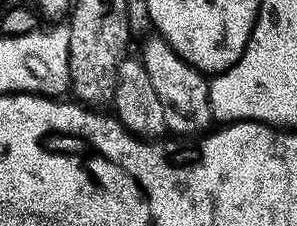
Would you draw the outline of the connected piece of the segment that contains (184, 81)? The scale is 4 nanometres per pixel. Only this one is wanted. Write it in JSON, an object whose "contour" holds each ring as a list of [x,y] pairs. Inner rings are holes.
{"contour":[[[148,36],[143,42],[144,54],[141,53],[139,59],[154,83],[154,92],[158,92],[158,100],[162,100],[162,113],[166,115],[168,134],[203,135],[214,122],[208,87],[209,75],[191,66],[165,38]]]}

